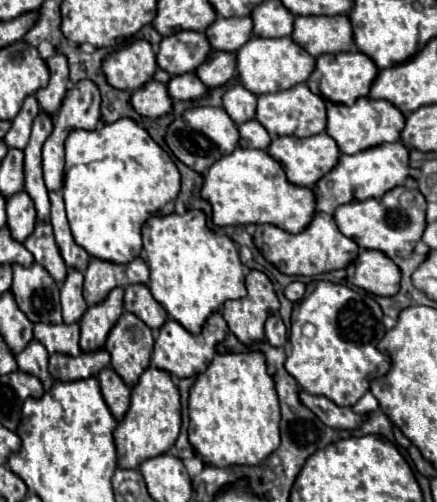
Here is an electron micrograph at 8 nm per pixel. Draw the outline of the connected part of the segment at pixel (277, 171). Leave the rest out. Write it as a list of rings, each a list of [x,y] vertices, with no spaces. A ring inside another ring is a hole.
[[[236,147],[230,155],[218,159],[206,173],[200,195],[212,205],[212,223],[218,227],[226,225],[248,225],[248,223],[270,223],[288,233],[306,229],[314,215],[314,193],[310,187],[294,187],[286,183],[282,165],[266,151]]]

